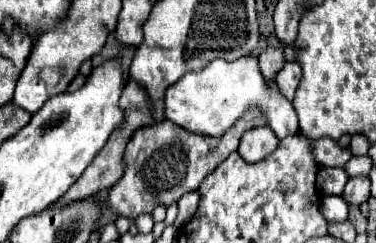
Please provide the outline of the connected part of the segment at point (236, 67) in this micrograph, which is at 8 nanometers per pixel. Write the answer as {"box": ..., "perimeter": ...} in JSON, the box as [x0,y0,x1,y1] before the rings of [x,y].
{"box":[164,56,298,140],"perimeter":[[[244,56],[234,62],[212,60],[202,70],[184,74],[164,94],[164,118],[194,134],[222,136],[246,110],[252,108],[258,108],[262,114],[266,114],[268,126],[278,140],[298,134],[298,116],[294,112],[294,106],[278,92],[276,82],[264,82],[258,68],[258,58],[252,56]]]}

